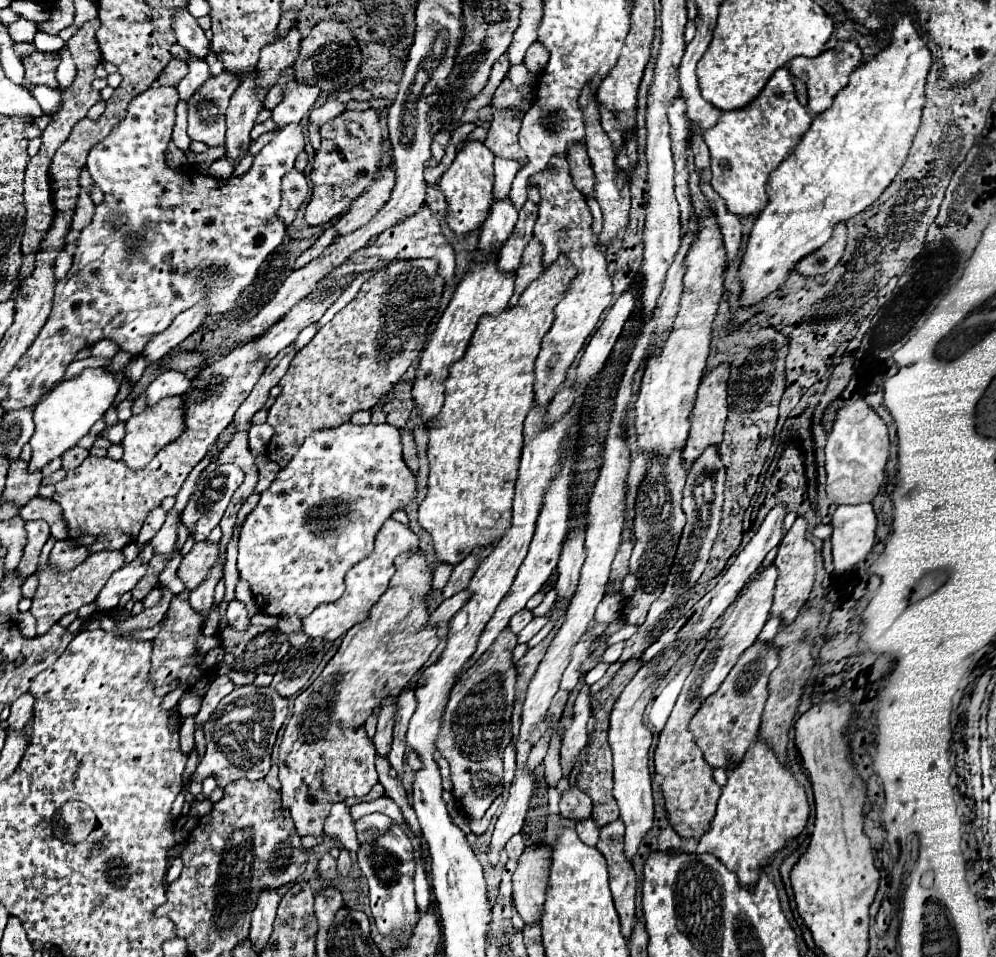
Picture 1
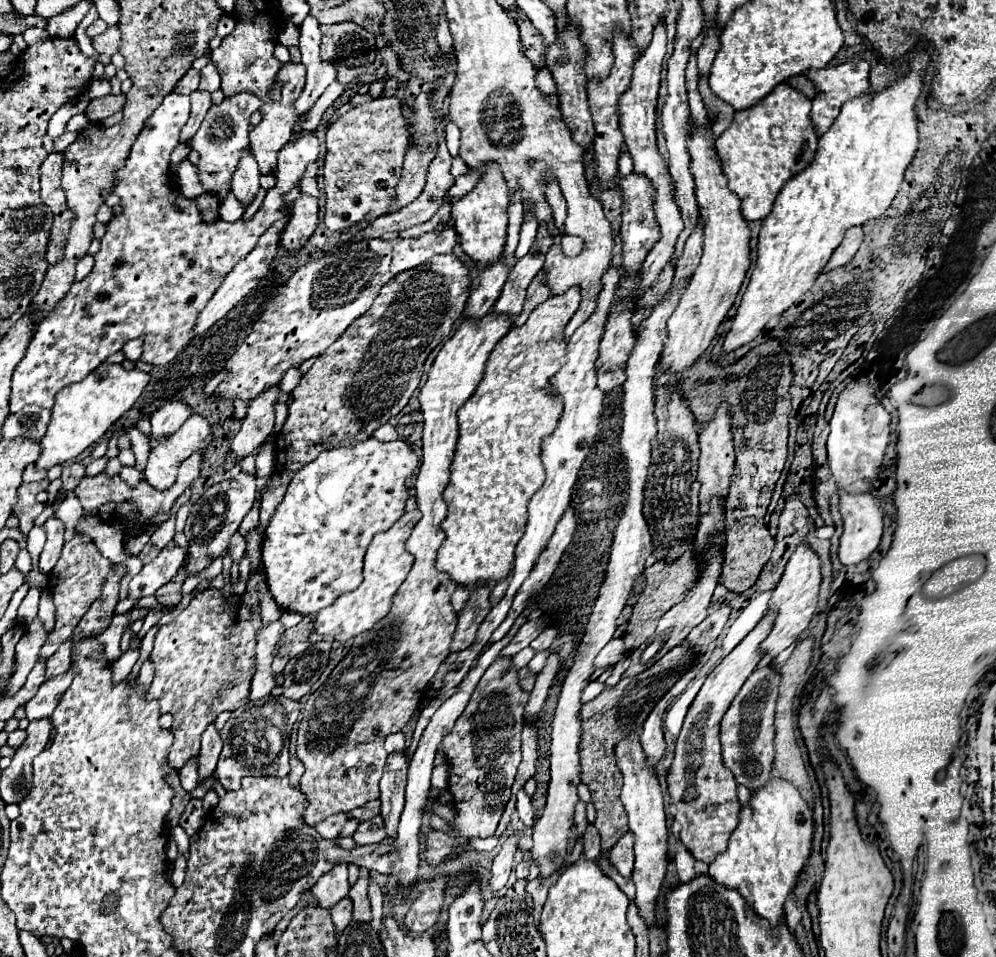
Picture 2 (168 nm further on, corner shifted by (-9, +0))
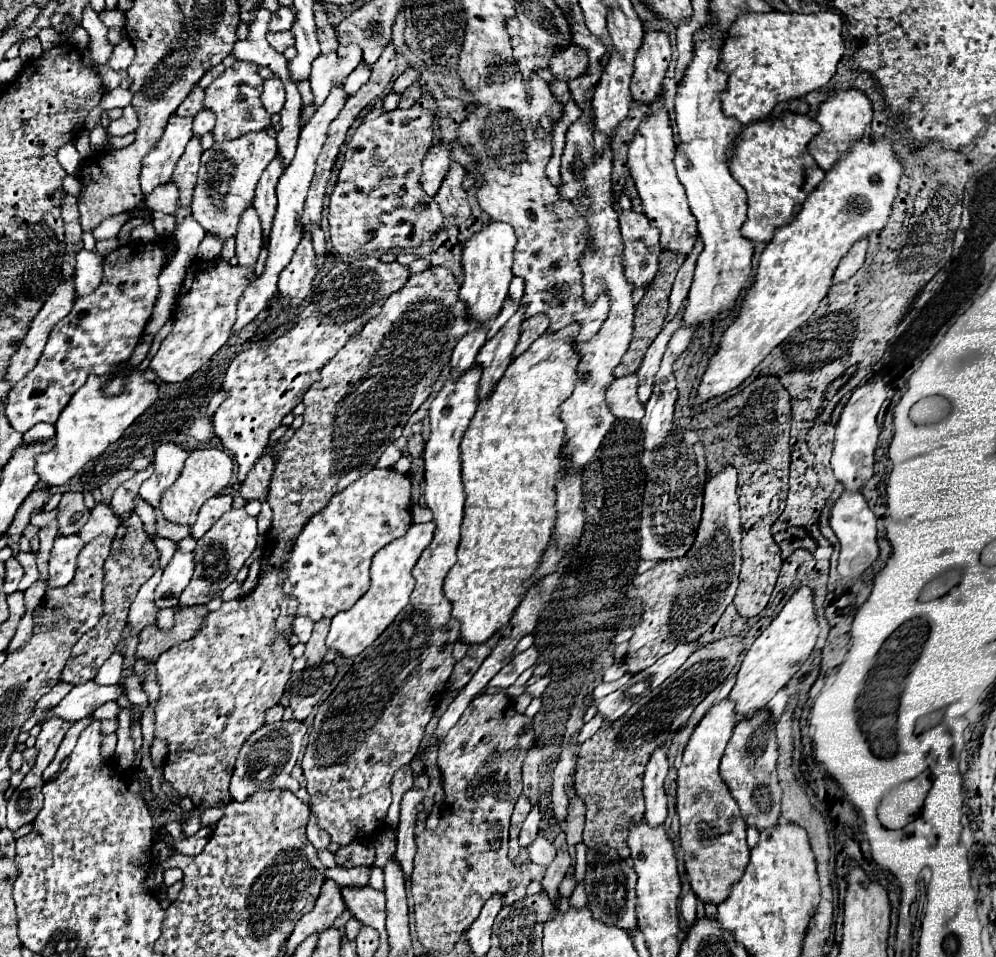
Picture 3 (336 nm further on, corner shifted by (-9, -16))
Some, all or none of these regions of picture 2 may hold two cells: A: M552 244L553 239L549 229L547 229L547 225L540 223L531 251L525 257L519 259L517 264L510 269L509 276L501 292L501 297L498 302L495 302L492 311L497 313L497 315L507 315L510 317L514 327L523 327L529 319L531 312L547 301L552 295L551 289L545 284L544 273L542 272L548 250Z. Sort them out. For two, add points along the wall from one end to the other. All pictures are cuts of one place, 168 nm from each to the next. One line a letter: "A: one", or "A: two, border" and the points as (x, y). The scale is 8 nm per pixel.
A: two, border (541, 270), (526, 287), (522, 309), (513, 319), (513, 323)

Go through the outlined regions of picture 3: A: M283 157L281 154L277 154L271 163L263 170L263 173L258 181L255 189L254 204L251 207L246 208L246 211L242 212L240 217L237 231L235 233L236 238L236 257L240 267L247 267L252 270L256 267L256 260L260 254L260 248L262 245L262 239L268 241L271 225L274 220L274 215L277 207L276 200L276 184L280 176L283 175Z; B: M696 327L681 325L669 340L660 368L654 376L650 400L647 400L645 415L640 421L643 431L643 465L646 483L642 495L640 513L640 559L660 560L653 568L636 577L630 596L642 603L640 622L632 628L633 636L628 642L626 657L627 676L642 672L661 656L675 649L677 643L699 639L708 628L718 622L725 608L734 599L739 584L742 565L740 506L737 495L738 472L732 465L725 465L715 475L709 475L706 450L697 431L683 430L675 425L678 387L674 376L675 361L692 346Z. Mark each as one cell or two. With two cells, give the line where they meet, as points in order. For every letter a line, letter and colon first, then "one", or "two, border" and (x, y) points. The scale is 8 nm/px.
A: two, border (252, 204), (253, 209), (258, 215), (263, 238)
B: two, border (709, 475), (703, 487), (701, 517), (692, 544), (681, 558), (668, 558), (660, 561)

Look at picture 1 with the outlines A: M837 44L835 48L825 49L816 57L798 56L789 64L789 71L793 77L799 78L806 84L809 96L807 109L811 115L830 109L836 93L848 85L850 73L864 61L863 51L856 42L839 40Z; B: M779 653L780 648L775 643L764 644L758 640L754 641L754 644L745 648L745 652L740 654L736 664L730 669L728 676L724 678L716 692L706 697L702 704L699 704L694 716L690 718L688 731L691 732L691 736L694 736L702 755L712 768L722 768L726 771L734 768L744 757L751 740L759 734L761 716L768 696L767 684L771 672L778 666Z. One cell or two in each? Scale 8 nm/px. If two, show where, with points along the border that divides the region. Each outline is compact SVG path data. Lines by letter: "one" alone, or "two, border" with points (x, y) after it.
A: one
B: one

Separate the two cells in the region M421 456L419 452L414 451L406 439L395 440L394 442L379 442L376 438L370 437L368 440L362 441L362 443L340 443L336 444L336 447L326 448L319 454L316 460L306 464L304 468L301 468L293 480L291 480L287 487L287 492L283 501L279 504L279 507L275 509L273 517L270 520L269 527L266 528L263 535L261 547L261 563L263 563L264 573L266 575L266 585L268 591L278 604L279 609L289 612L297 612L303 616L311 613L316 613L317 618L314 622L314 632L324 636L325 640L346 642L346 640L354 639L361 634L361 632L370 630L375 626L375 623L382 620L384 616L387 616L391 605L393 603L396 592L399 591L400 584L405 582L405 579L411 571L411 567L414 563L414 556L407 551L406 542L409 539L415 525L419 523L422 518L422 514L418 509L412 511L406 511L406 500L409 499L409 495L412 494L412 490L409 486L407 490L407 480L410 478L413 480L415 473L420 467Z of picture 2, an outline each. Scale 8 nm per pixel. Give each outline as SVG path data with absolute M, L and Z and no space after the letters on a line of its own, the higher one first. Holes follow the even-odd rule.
M370 437L368 440L362 441L362 443L340 443L336 444L336 447L326 448L319 454L316 460L306 464L304 468L301 468L293 480L291 480L287 487L287 492L283 501L279 504L279 507L275 509L273 517L270 520L269 527L266 528L265 534L263 535L261 547L261 563L263 563L264 573L266 575L266 585L268 591L278 604L279 609L289 612L297 612L303 616L311 613L318 614L320 610L331 607L331 604L339 598L340 594L348 591L353 591L360 586L363 582L363 567L364 558L369 547L369 544L375 534L384 532L388 528L391 528L395 522L398 522L402 516L404 516L406 510L406 500L409 499L409 495L412 494L412 490L409 486L407 490L407 480L410 478L413 480L415 473L420 467L421 456L419 452L414 451L406 439L395 440L394 442L379 442L376 438Z
M418 509L406 511L391 528L375 534L364 558L363 582L357 589L340 594L331 607L319 611L313 625L314 632L324 636L325 640L346 642L356 638L361 632L370 630L375 623L387 616L400 584L405 582L413 566L414 556L407 551L406 542L421 518L422 514Z

